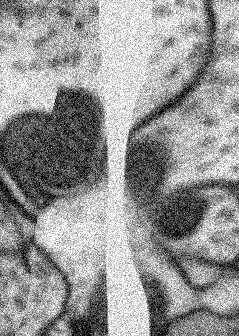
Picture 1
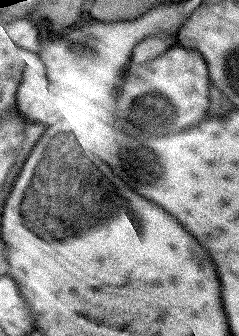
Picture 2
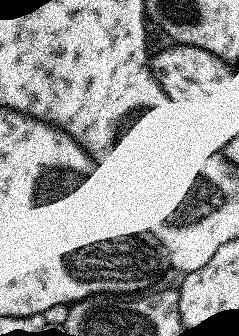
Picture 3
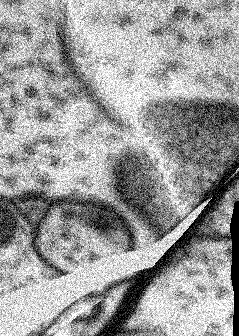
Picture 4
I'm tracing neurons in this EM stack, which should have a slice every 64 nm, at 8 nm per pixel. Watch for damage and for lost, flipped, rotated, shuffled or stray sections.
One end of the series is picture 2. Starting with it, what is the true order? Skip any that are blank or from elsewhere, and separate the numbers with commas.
2, 1, 4, 3

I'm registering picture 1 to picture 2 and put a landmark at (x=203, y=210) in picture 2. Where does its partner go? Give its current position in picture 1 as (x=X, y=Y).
(x=216, y=104)

